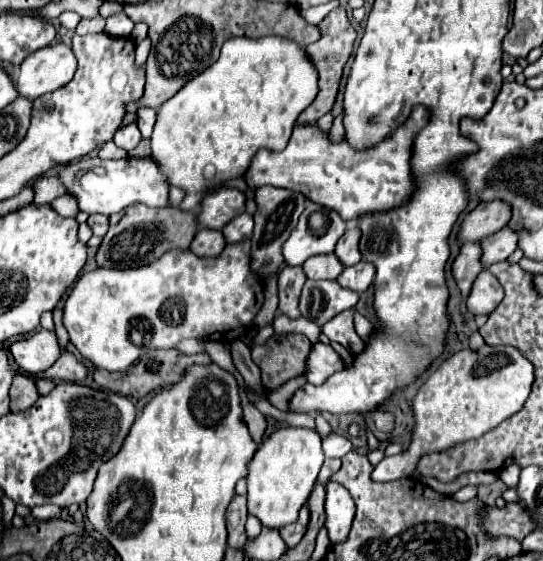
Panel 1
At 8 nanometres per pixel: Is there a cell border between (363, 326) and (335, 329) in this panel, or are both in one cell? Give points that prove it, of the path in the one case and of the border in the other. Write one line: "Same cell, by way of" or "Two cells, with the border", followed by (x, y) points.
Two cells, with the border (356, 311), (354, 315), (354, 326), (356, 333), (364, 341), (367, 341)

